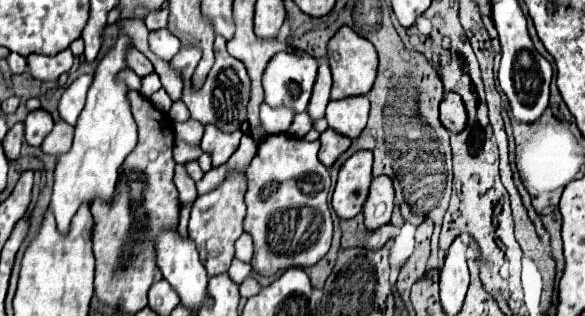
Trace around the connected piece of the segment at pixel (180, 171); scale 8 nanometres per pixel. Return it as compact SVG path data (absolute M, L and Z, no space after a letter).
M177 164L175 167L174 183L182 205L193 204L198 197L195 182L190 178L182 164Z

